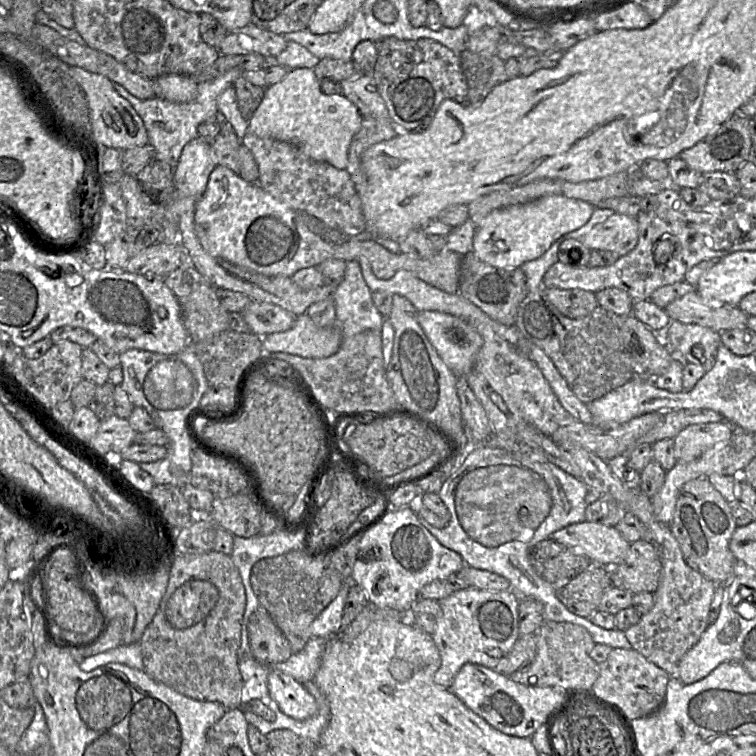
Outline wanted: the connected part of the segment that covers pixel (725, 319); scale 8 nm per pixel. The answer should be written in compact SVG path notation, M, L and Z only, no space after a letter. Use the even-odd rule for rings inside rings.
M696 291L674 300L665 308L665 311L672 321L698 324L719 333L731 329L747 328L749 317L737 306L710 303Z

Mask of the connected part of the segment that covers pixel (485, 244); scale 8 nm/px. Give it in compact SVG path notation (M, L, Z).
M549 195L526 204L490 212L477 226L473 252L483 262L501 269L515 269L543 255L566 233L575 231L590 219L594 206L562 195Z

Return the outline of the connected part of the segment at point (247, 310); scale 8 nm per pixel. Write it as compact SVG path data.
M256 301L248 304L241 313L251 332L258 336L286 331L293 326L296 317L279 305Z

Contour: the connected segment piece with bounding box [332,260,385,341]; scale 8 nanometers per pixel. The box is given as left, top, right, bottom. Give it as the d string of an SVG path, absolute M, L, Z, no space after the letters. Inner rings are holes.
M349 261L342 282L333 290L332 299L335 304L335 325L341 330L342 341L365 330L381 331L384 317L373 304L372 291L367 286L358 261Z

